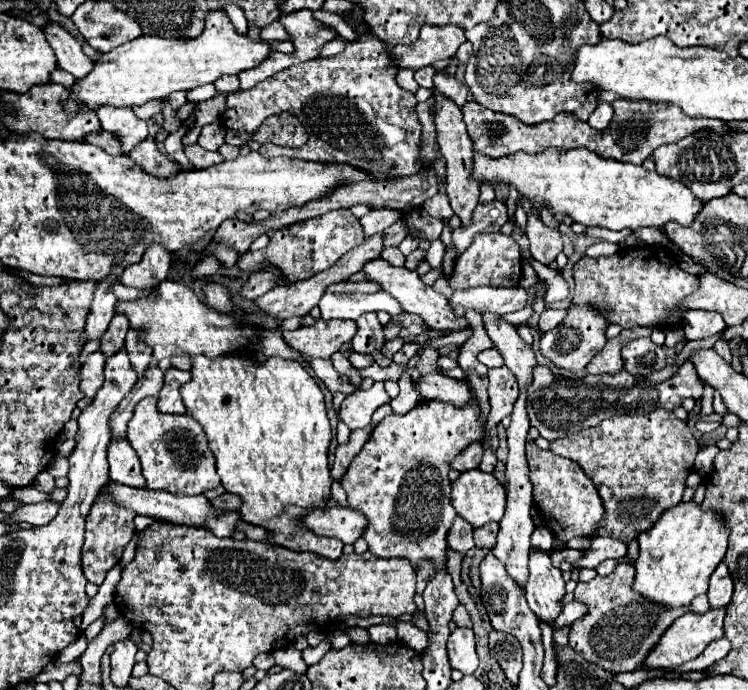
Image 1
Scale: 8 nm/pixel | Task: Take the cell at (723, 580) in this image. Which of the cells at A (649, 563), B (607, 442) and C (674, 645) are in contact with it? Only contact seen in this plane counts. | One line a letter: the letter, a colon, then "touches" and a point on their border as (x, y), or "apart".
A: touches (711, 575)
B: apart
C: touches (717, 608)

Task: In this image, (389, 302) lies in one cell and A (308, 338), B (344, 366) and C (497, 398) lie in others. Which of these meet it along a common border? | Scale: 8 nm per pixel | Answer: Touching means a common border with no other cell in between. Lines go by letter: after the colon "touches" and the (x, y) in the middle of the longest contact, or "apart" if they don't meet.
A: touches (338, 319)
B: apart
C: apart

